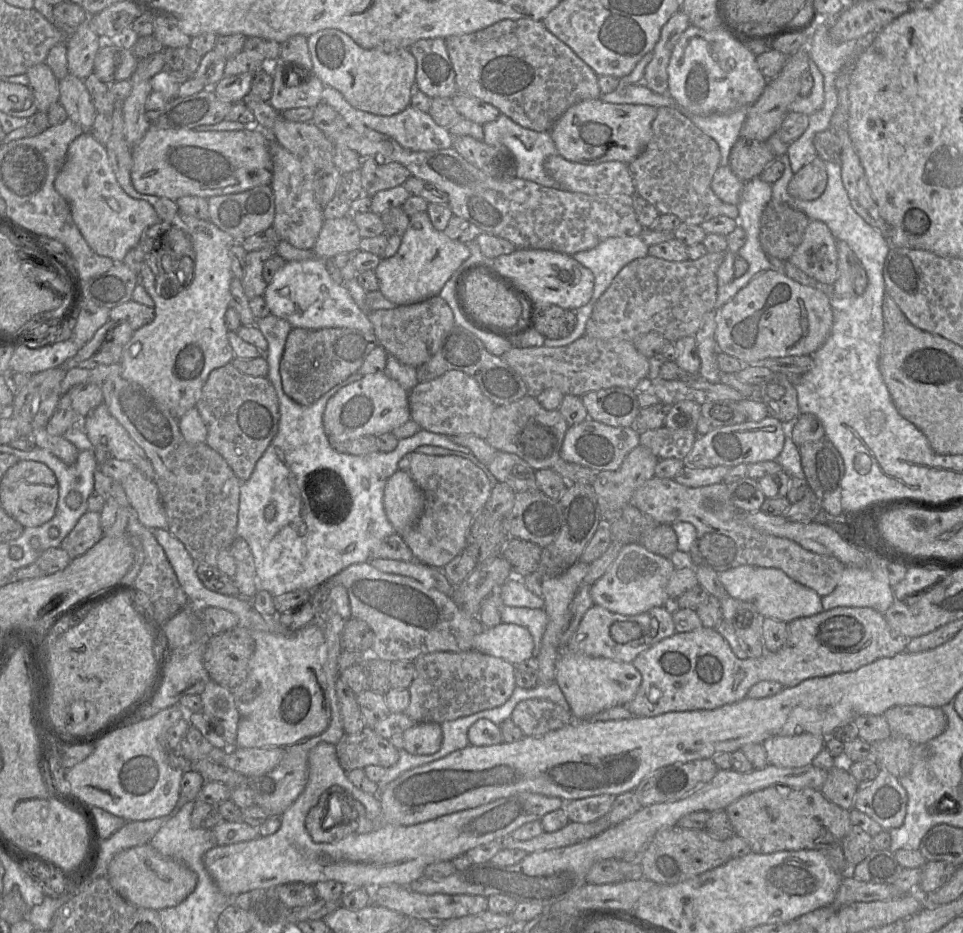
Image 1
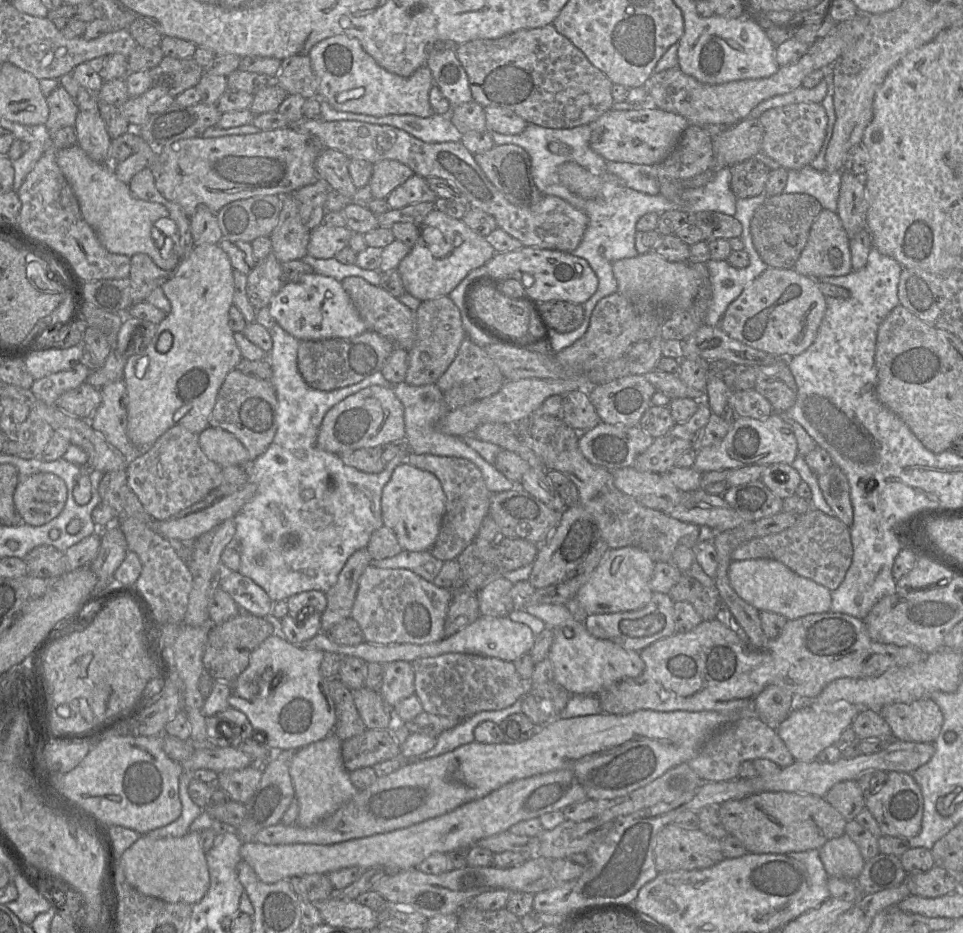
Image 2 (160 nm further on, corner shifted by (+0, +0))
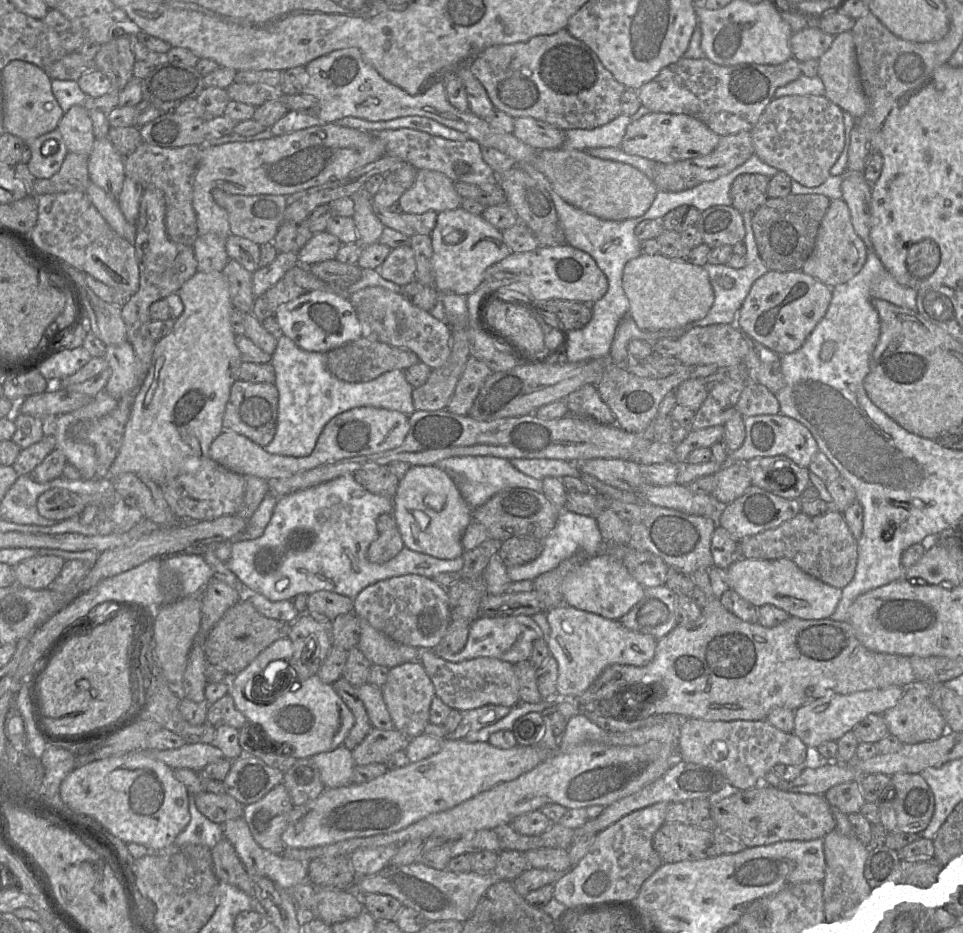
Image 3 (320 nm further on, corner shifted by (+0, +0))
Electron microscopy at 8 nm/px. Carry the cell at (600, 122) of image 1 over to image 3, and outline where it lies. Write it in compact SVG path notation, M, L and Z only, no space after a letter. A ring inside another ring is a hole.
M648 112L627 126L619 148L629 155L670 164L708 155L716 148L719 140L719 135L694 117L685 114Z

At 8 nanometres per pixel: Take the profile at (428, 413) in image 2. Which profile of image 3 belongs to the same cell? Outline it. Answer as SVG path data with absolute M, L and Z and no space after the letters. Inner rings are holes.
M454 456L442 459L436 464L448 473L472 510L482 506L496 493L507 488L528 488L542 492L542 480L528 476L516 469L508 459L495 456Z

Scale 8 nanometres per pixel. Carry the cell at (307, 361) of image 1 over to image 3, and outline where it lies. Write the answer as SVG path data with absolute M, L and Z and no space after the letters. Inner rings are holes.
M364 336L328 351L326 356L330 373L337 379L350 383L368 382L387 371L406 370L420 362L417 354L409 349L395 347Z

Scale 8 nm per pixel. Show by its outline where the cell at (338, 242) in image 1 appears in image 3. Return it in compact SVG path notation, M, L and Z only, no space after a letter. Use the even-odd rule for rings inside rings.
M326 230L313 234L312 238L299 250L298 263L310 266L335 259L342 243Z

